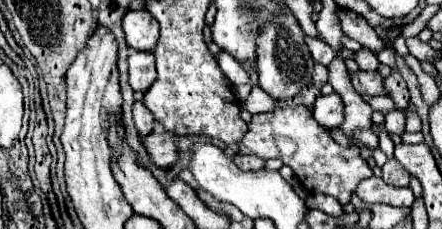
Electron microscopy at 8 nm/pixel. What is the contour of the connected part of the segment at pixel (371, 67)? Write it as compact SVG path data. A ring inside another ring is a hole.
M362 49L360 53L356 53L356 63L360 65L362 71L378 71L378 67L380 67L378 57L368 49Z

